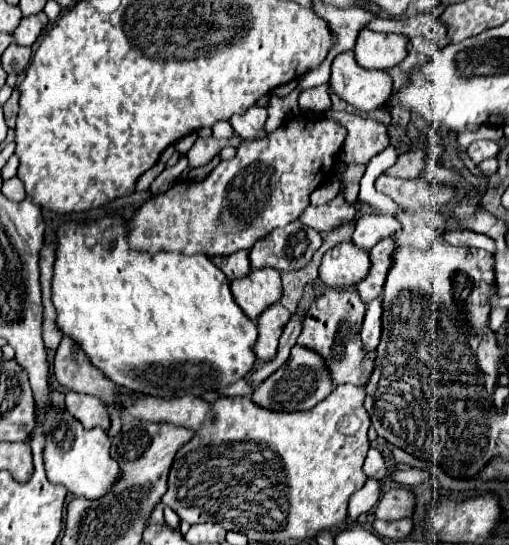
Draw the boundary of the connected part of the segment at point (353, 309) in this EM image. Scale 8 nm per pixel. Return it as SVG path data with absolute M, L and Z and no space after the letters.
M326 289L310 305L306 319L302 323L302 333L298 337L298 343L304 347L312 347L326 359L326 365L332 371L332 379L336 385L340 383L364 385L372 373L374 353L366 357L362 351L362 341L360 341L360 327L362 327L364 313L366 313L366 305L362 303L356 291Z

